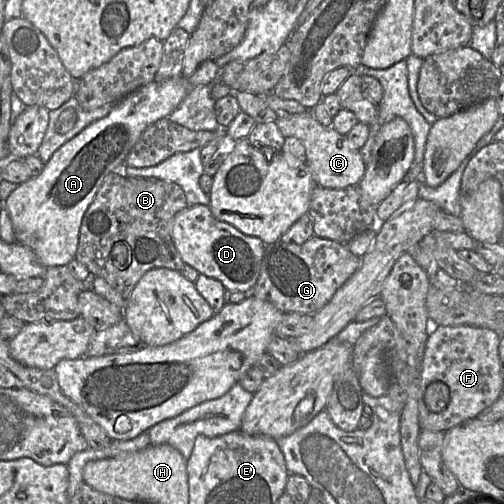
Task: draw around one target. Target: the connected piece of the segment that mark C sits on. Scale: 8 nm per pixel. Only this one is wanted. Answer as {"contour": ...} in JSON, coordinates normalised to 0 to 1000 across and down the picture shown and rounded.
{"contour":[[[619,218],[577,234],[550,234],[550,246],[560,268],[593,276],[605,292],[607,327],[629,367],[653,375],[679,375],[706,369],[726,339],[716,304],[702,294],[687,268],[671,264],[661,252],[639,250],[619,228]]]}

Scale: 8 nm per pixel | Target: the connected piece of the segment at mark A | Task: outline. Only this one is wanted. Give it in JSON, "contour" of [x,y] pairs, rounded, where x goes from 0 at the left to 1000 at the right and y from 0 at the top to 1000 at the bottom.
{"contour":[[[409,119],[375,153],[304,159],[226,206],[212,230],[127,284],[75,349],[36,367],[10,397],[30,480],[60,492],[91,532],[137,524],[149,512],[165,429],[206,353],[220,341],[236,343],[252,306],[296,248],[333,232],[381,175],[423,167],[435,147],[427,121]]]}

